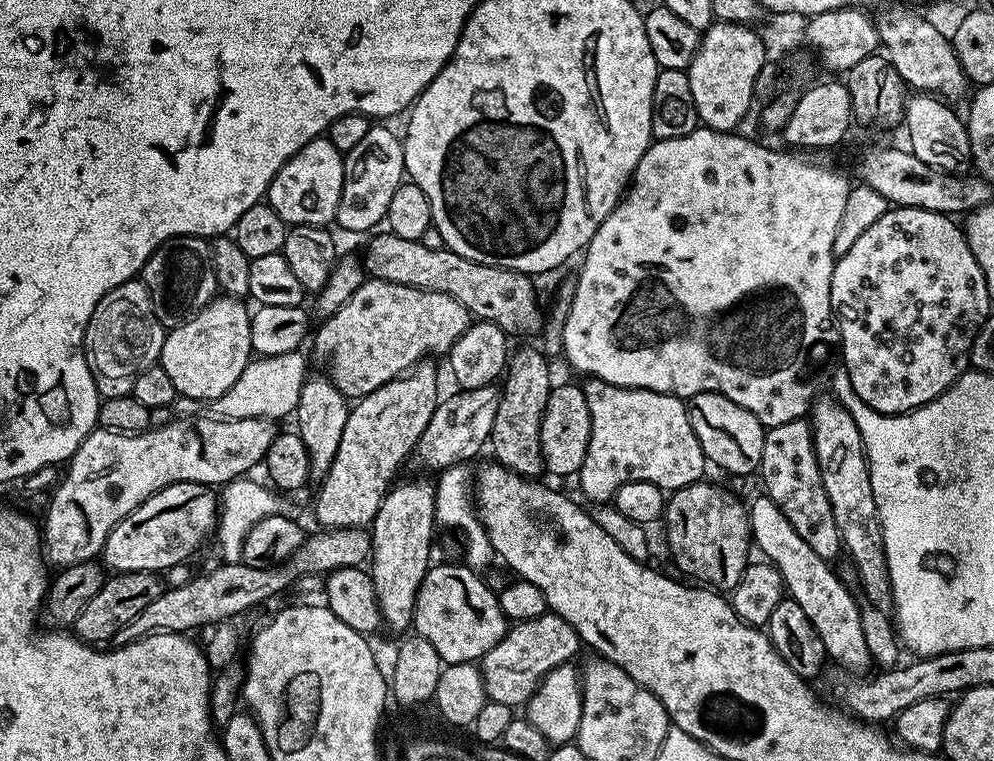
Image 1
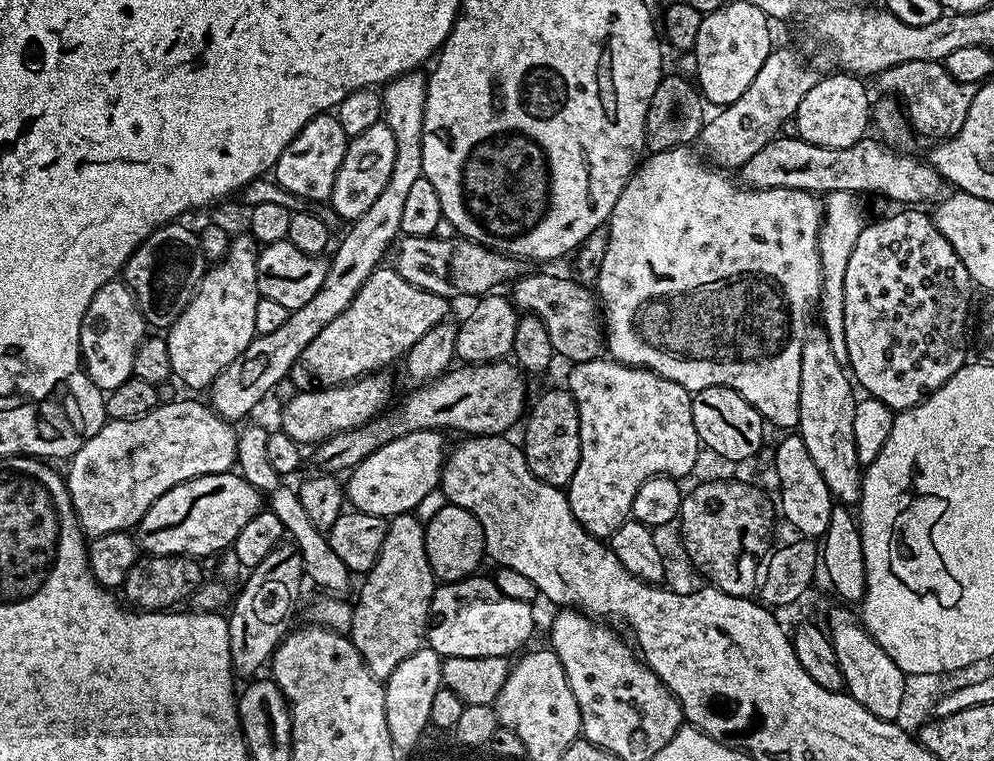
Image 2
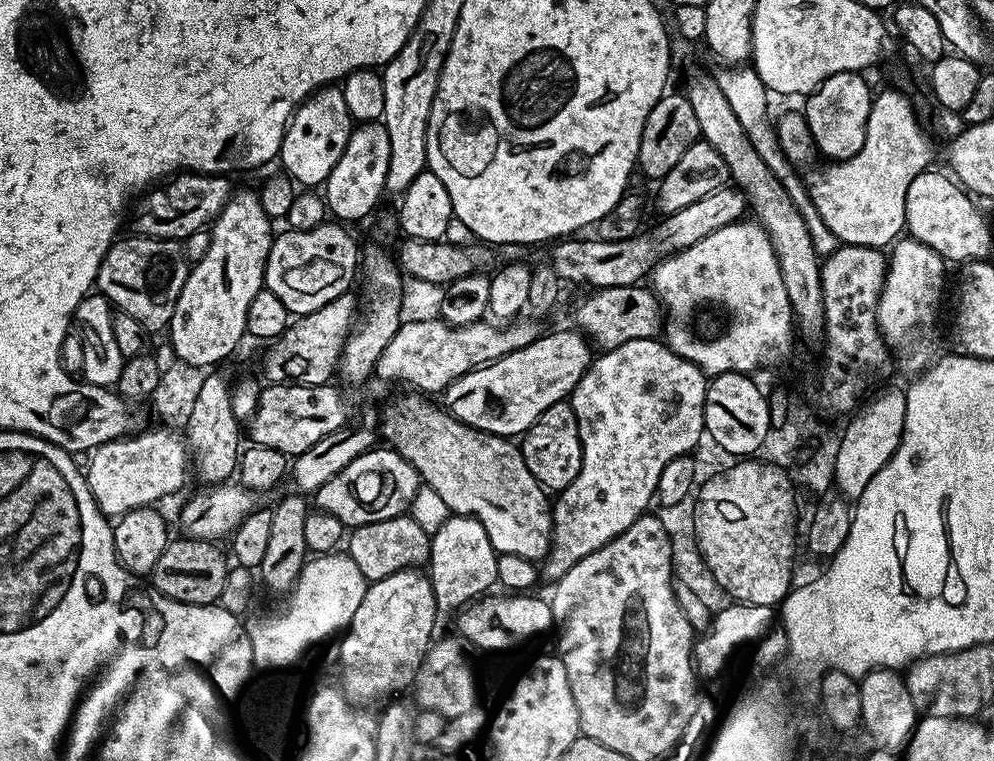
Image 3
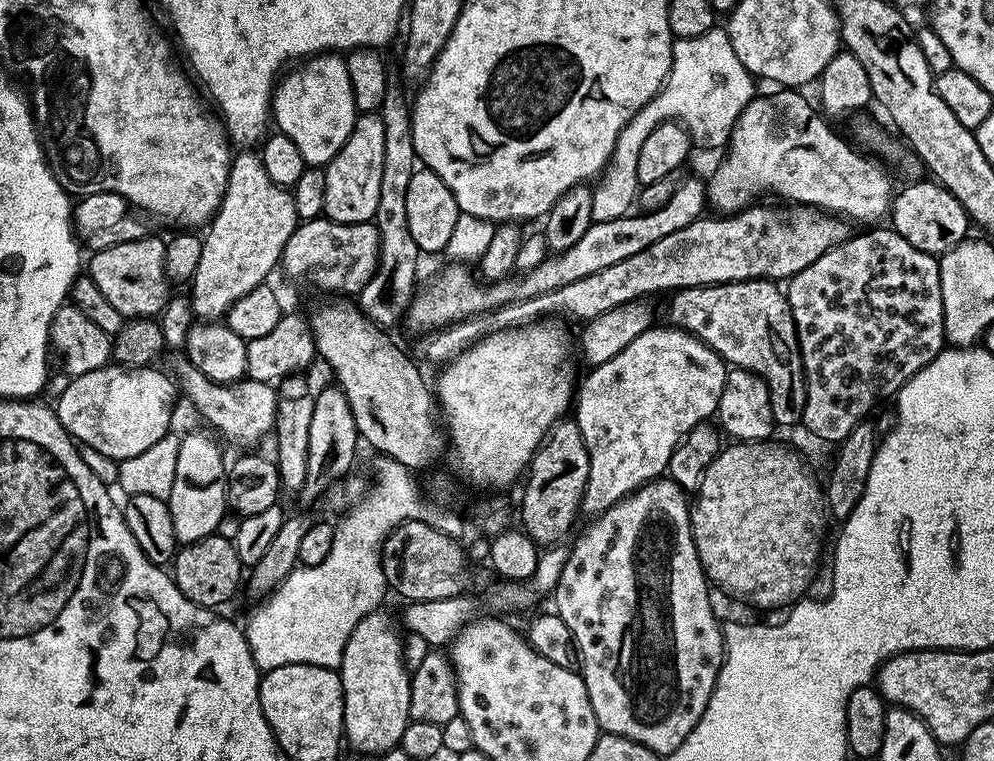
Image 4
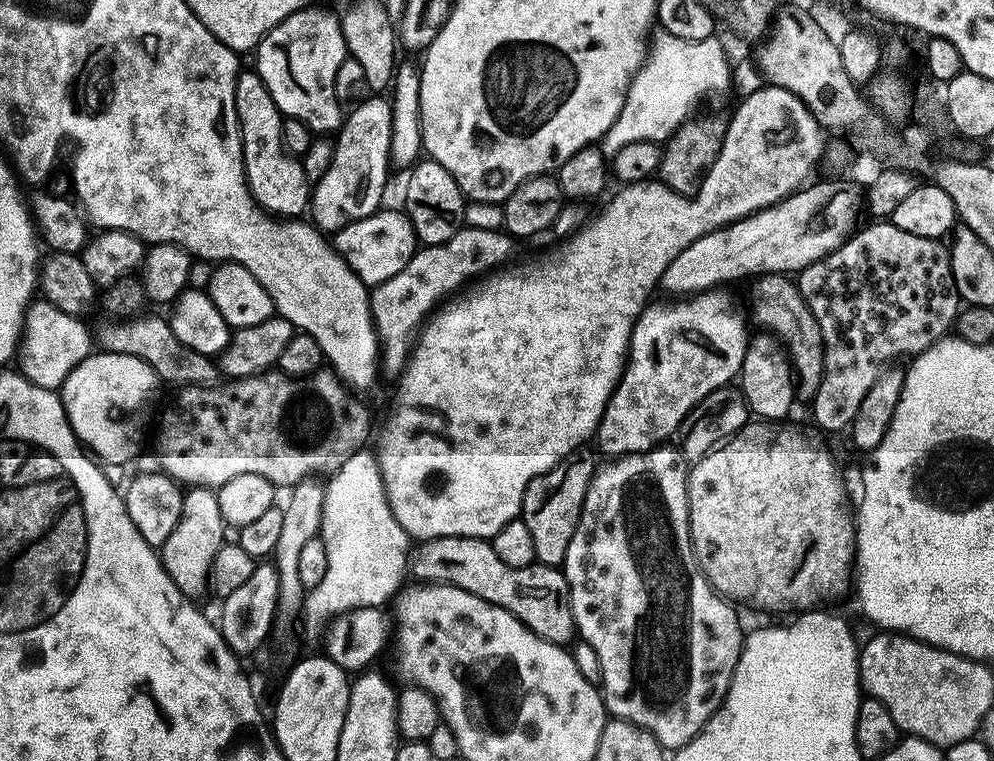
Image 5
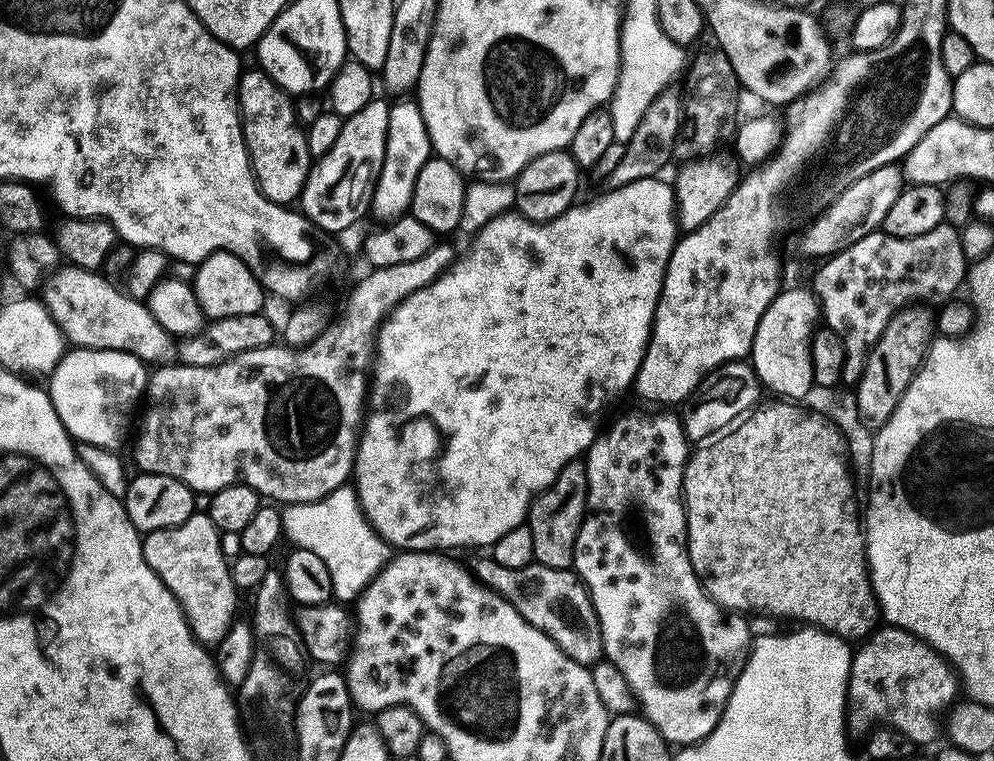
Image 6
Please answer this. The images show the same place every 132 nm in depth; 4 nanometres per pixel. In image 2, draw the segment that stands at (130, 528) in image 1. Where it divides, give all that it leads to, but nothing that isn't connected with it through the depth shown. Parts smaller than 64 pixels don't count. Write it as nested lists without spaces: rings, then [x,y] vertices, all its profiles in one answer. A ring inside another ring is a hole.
[[[235,471],[206,474],[166,490],[166,494],[146,510],[134,535],[136,543],[150,556],[212,558],[231,549],[238,538],[238,530],[261,510],[262,494]]]

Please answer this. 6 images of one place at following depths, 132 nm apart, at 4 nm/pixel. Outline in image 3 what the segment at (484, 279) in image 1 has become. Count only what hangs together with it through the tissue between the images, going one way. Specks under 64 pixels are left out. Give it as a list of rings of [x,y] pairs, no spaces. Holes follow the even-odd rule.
[[[614,286],[598,288],[587,293],[589,296],[576,308],[575,327],[597,349],[617,348],[626,342],[653,339],[662,328],[660,301],[648,286]]]

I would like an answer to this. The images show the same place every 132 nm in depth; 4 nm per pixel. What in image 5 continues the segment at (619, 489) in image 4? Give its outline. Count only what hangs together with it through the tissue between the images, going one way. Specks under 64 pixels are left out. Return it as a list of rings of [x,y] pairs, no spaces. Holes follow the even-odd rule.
[[[709,290],[691,297],[687,302],[672,302],[669,308],[652,308],[652,306],[648,306],[641,312],[635,326],[632,328],[632,338],[628,341],[628,355],[624,371],[620,373],[620,381],[617,382],[615,390],[612,391],[612,396],[608,399],[608,405],[602,414],[600,424],[594,433],[595,443],[600,443],[601,449],[599,448],[599,451],[601,453],[604,451],[608,458],[621,458],[633,456],[640,452],[649,452],[651,448],[661,447],[665,442],[671,441],[668,440],[671,436],[673,439],[679,433],[684,419],[690,414],[690,410],[694,406],[698,406],[698,402],[702,402],[702,398],[706,398],[706,394],[710,394],[719,388],[729,387],[739,377],[744,355],[748,351],[750,332],[744,329],[743,320],[732,310],[731,304],[722,293],[723,291],[720,290]]]

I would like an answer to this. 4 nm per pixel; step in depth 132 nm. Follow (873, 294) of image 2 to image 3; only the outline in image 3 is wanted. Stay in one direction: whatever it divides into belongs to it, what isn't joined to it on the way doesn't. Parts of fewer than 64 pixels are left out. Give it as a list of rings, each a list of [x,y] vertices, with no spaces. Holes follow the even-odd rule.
[[[911,238],[897,239],[888,256],[888,273],[876,307],[876,325],[880,327],[897,369],[919,374],[937,359],[936,319],[944,300],[944,267],[946,261],[930,246]]]

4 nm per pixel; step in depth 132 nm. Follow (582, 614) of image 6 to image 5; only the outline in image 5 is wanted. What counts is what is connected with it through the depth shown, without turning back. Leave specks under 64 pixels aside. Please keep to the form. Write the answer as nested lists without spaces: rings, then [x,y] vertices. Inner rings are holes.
[[[443,536],[433,540],[419,541],[409,551],[408,572],[413,581],[423,585],[449,584],[450,586],[458,586],[462,590],[514,614],[514,618],[521,620],[530,631],[538,634],[544,640],[549,640],[551,644],[567,645],[569,643],[567,640],[576,632],[576,623],[572,617],[572,604],[568,601],[568,583],[563,571],[560,568],[551,568],[550,565],[539,562],[521,568],[506,566],[506,562],[502,562],[502,558],[498,558],[498,554],[494,554],[489,541],[479,540],[473,536]]]

